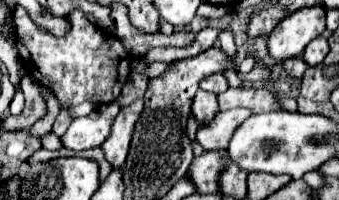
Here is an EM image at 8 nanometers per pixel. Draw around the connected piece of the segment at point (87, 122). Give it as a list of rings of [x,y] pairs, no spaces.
[[[111,102],[111,104],[99,106],[99,110],[87,114],[87,116],[75,118],[71,122],[69,130],[65,132],[65,136],[61,138],[63,146],[71,148],[75,152],[99,148],[109,138],[117,112],[119,112],[119,104]]]

